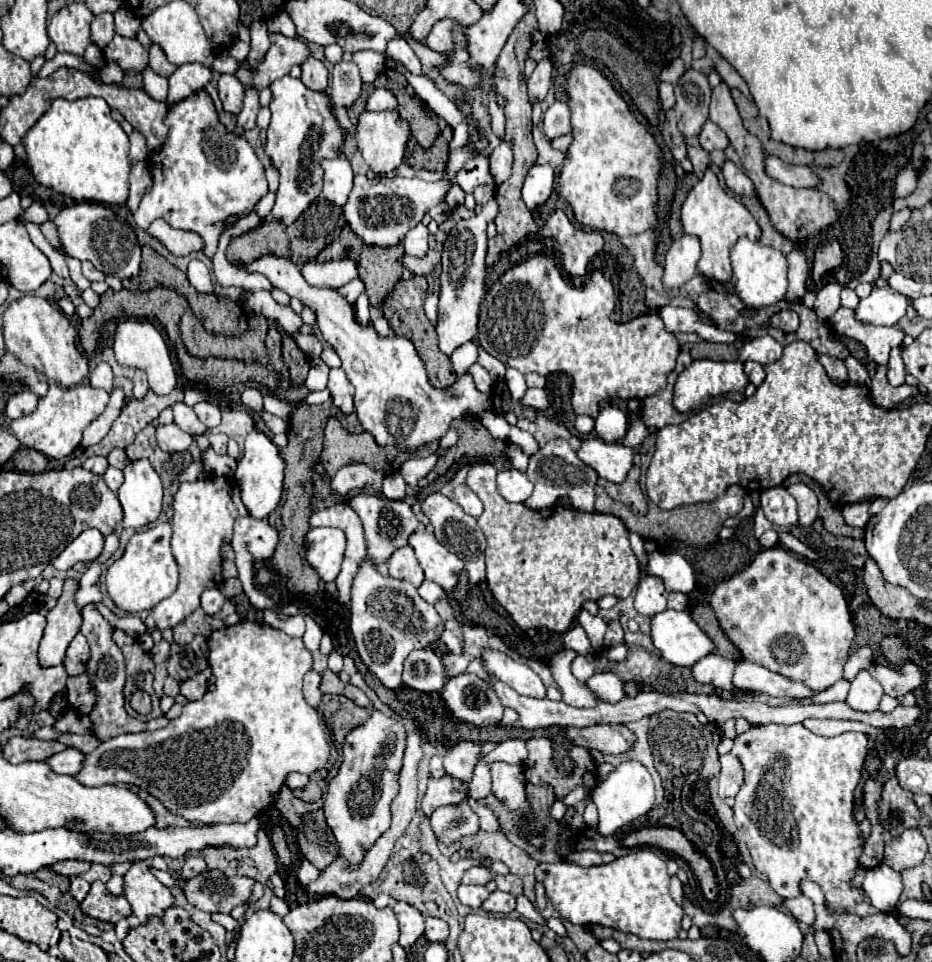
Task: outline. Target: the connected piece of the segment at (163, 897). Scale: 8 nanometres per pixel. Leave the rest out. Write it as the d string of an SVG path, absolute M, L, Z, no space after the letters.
M135 861L133 867L127 871L127 875L125 875L125 897L129 899L129 903L133 907L133 915L141 923L147 923L151 917L163 917L163 911L167 911L175 903L173 893L155 875L151 875L147 861Z

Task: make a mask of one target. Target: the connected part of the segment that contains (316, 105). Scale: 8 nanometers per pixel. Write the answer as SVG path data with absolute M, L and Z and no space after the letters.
M283 77L271 83L271 123L267 127L265 155L271 159L273 167L279 171L279 189L275 207L271 211L273 219L291 225L319 195L323 189L323 169L321 161L327 157L339 157L349 131L339 125L333 115L333 105L325 93L307 89L301 79Z

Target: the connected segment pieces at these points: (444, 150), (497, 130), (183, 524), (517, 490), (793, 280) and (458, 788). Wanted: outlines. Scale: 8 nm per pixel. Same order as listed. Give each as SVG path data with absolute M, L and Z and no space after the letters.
M447 127L435 141L431 149L421 149L417 143L407 145L405 161L413 165L415 169L427 169L427 171L443 171L447 157L449 157L449 141L451 141L453 129Z
M489 89L489 113L491 113L491 121L493 121L493 133L497 137L503 137L506 128L506 116L504 108L497 103L497 91Z
M205 477L195 483L181 483L173 501L173 509L171 549L179 565L179 585L169 599L151 609L145 619L147 633L151 633L153 629L165 631L167 627L183 623L199 607L199 597L205 589L221 587L221 545L223 541L231 541L235 519L247 515L239 487L235 485L235 481L225 477Z
M505 469L497 475L497 489L507 501L523 503L531 495L533 483L527 479L525 473L517 469Z
M795 249L787 255L787 261L789 261L787 301L801 301L805 295L805 285L807 285L807 277L809 277L805 255L799 249Z
M445 775L443 779L429 779L427 793L423 797L423 811L429 817L437 807L443 805L459 805L459 801L467 799L467 793L463 791L463 785L459 779L453 779Z

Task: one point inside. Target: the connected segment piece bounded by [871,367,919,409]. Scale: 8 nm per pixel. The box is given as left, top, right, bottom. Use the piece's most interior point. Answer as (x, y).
(882, 394)

